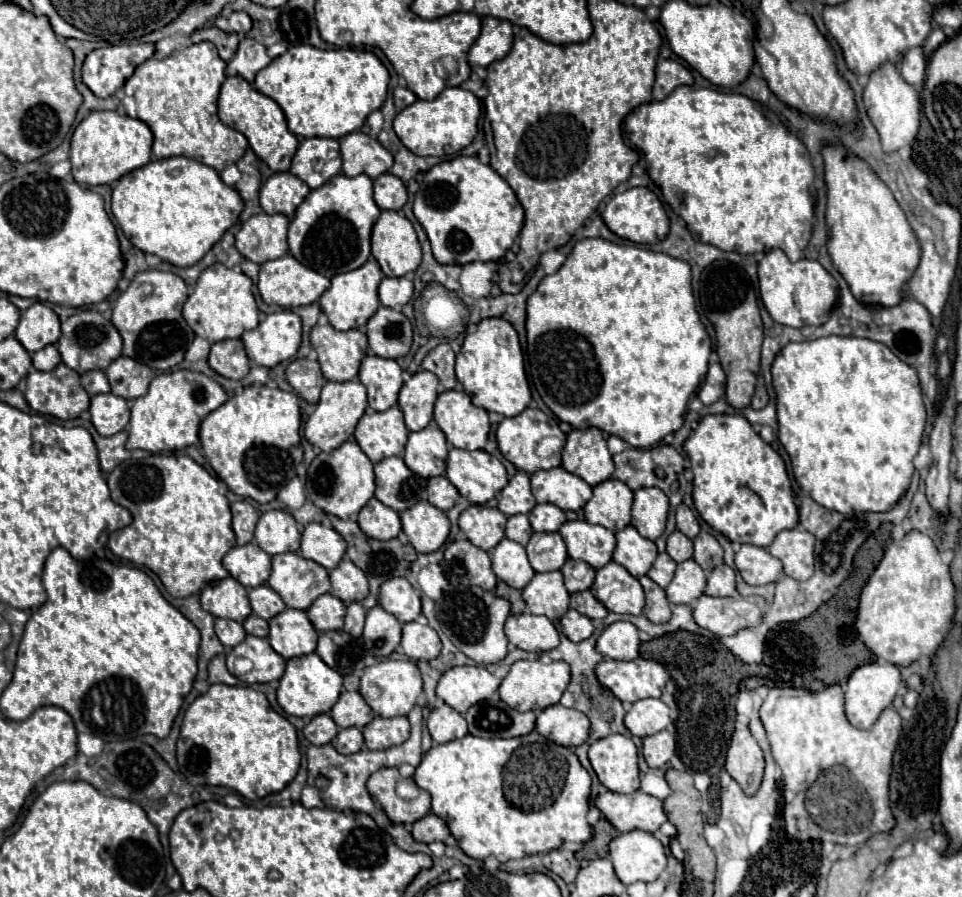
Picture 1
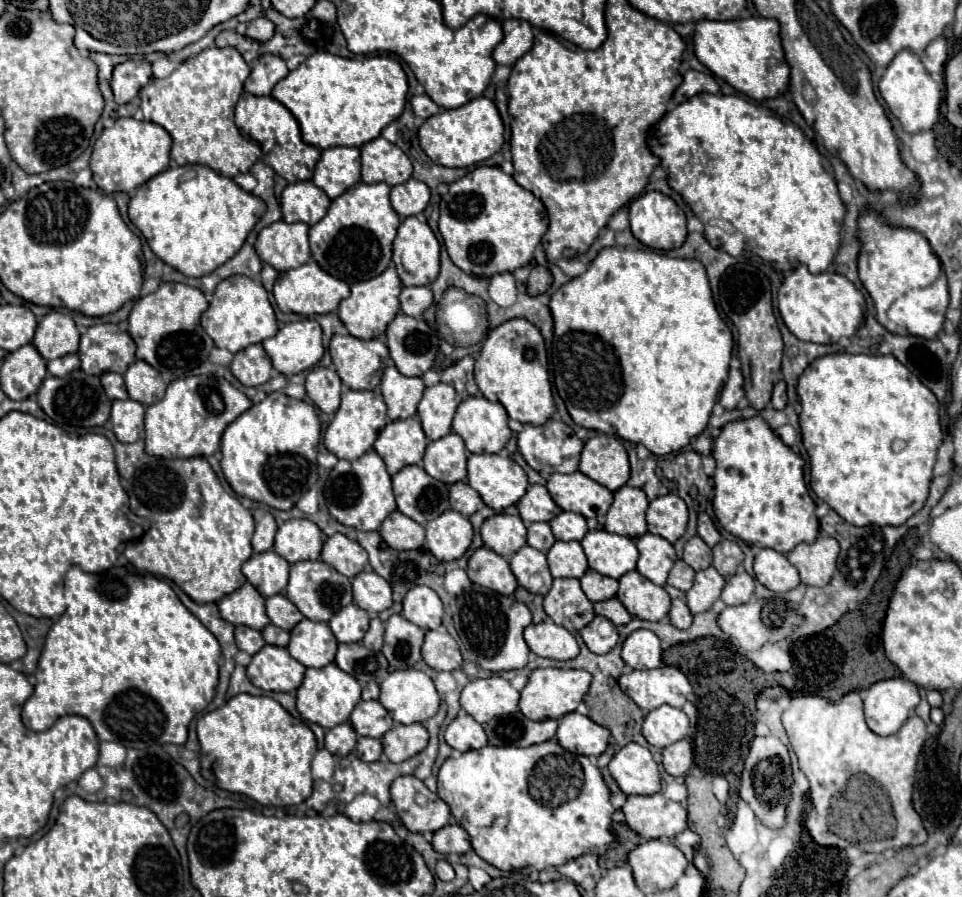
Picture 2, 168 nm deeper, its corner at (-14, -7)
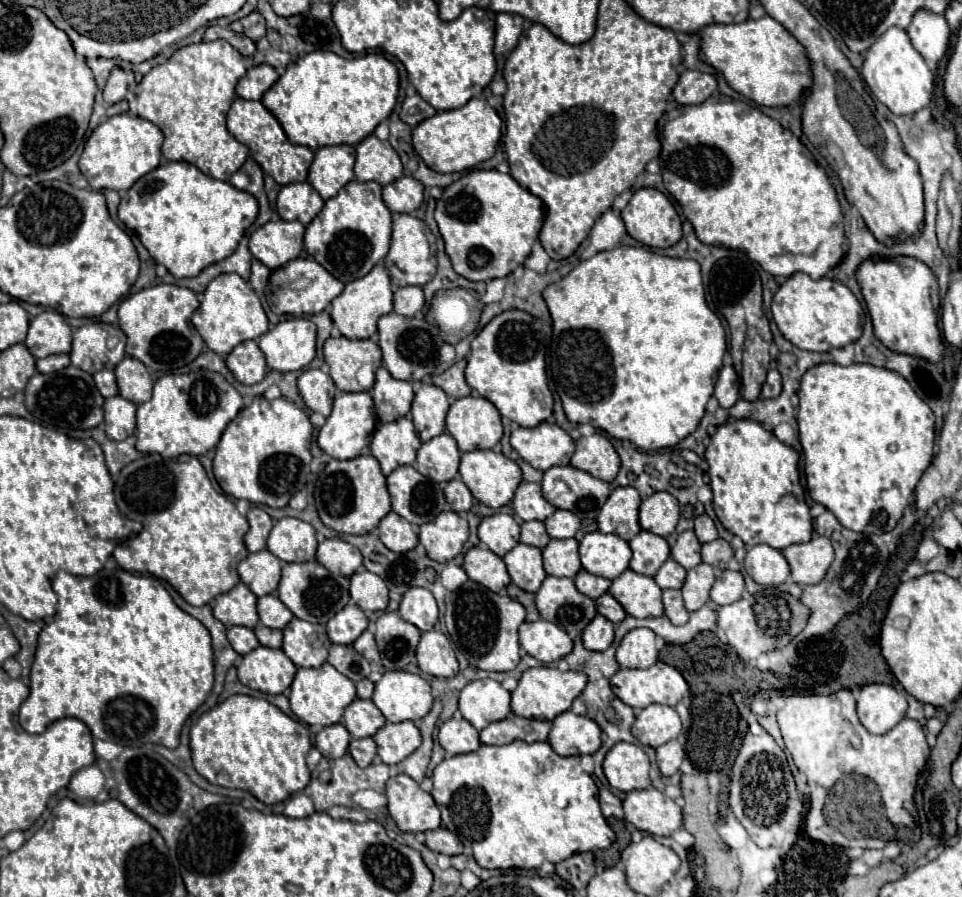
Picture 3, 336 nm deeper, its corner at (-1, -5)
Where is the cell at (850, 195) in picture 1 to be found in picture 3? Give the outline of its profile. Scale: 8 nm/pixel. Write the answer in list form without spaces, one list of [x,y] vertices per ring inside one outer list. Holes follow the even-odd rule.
[[[871,258],[865,260],[859,270],[857,270],[857,282],[861,286],[861,292],[867,302],[867,310],[873,320],[873,330],[875,336],[891,348],[891,352],[907,352],[909,356],[919,356],[931,362],[941,362],[943,360],[943,340],[941,332],[937,326],[937,310],[939,310],[939,296],[937,296],[937,278],[935,274],[919,260],[909,260],[907,266],[901,266],[899,260],[881,260],[881,258]]]

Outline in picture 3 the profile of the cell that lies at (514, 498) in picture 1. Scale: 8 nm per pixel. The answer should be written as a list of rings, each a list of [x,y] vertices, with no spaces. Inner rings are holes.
[[[521,482],[513,498],[513,510],[521,520],[545,520],[557,508],[545,500],[539,484]]]

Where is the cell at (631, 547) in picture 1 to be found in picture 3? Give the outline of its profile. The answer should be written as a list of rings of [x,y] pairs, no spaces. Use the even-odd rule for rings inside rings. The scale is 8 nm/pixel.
[[[641,530],[631,542],[633,550],[631,558],[631,570],[645,574],[645,576],[655,576],[655,572],[661,568],[663,562],[669,560],[669,544],[663,536],[655,536],[653,532]]]

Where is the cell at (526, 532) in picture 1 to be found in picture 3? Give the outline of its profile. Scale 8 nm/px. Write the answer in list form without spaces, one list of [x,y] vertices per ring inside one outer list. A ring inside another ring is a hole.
[[[523,522],[521,524],[521,542],[529,544],[529,546],[537,546],[537,548],[545,548],[549,544],[549,534],[545,530],[543,522]]]

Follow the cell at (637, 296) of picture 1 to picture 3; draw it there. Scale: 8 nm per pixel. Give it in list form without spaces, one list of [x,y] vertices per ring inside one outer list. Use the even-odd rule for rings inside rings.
[[[622,245],[613,250],[599,252],[593,258],[579,262],[579,266],[573,268],[565,278],[561,278],[555,284],[549,284],[543,292],[543,298],[545,298],[551,318],[553,318],[553,348],[551,348],[551,360],[549,360],[551,378],[553,378],[557,394],[561,396],[563,410],[565,410],[569,422],[573,422],[573,424],[587,422],[599,430],[605,430],[613,438],[631,440],[638,449],[645,450],[645,452],[675,446],[685,436],[695,432],[695,428],[699,426],[699,422],[705,414],[705,406],[707,406],[709,398],[713,396],[715,380],[723,366],[723,354],[727,350],[725,328],[723,328],[721,320],[717,318],[717,314],[711,312],[711,308],[705,302],[701,268],[699,268],[699,264],[695,264],[695,260],[661,256],[646,246]]]

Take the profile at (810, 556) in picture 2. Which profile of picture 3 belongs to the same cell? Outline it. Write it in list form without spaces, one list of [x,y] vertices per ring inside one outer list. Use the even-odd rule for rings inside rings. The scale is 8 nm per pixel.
[[[813,534],[807,544],[791,544],[783,548],[783,556],[791,566],[791,580],[807,586],[817,584],[827,574],[827,568],[833,562],[833,546],[825,536]]]

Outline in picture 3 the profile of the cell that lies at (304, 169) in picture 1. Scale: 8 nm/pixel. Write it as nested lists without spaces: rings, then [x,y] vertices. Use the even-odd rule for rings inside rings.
[[[325,146],[319,148],[309,170],[309,184],[323,200],[333,198],[347,182],[355,180],[355,148],[353,146]]]

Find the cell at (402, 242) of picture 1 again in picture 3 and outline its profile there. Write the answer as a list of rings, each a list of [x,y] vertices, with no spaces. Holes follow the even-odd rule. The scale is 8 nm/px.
[[[395,214],[393,216],[393,236],[391,236],[391,248],[385,256],[385,268],[391,276],[391,282],[395,286],[423,286],[427,284],[437,270],[437,244],[435,236],[429,230],[429,226],[411,216],[411,214]]]

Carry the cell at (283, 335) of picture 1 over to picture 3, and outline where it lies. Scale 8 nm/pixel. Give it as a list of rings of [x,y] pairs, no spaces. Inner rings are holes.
[[[289,318],[273,326],[267,334],[263,334],[257,344],[263,350],[267,358],[267,366],[277,372],[291,372],[291,370],[303,370],[313,358],[315,358],[315,338],[317,328],[307,318]]]

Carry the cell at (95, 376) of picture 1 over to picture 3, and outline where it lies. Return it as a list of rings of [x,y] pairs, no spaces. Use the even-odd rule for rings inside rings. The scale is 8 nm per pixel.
[[[99,370],[97,374],[93,374],[93,378],[95,378],[95,384],[97,384],[99,392],[105,398],[111,398],[111,396],[117,394],[117,382],[115,382],[113,370]]]

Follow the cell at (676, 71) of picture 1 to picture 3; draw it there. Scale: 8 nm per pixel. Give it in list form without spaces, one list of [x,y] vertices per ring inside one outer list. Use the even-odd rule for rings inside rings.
[[[685,70],[673,90],[673,98],[679,104],[703,104],[717,90],[717,80],[713,74]]]

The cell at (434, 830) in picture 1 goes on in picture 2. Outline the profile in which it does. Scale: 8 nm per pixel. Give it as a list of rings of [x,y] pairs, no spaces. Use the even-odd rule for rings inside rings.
[[[448,824],[448,826],[434,832],[432,848],[440,854],[450,854],[450,852],[464,854],[470,850],[468,832],[458,824]]]

